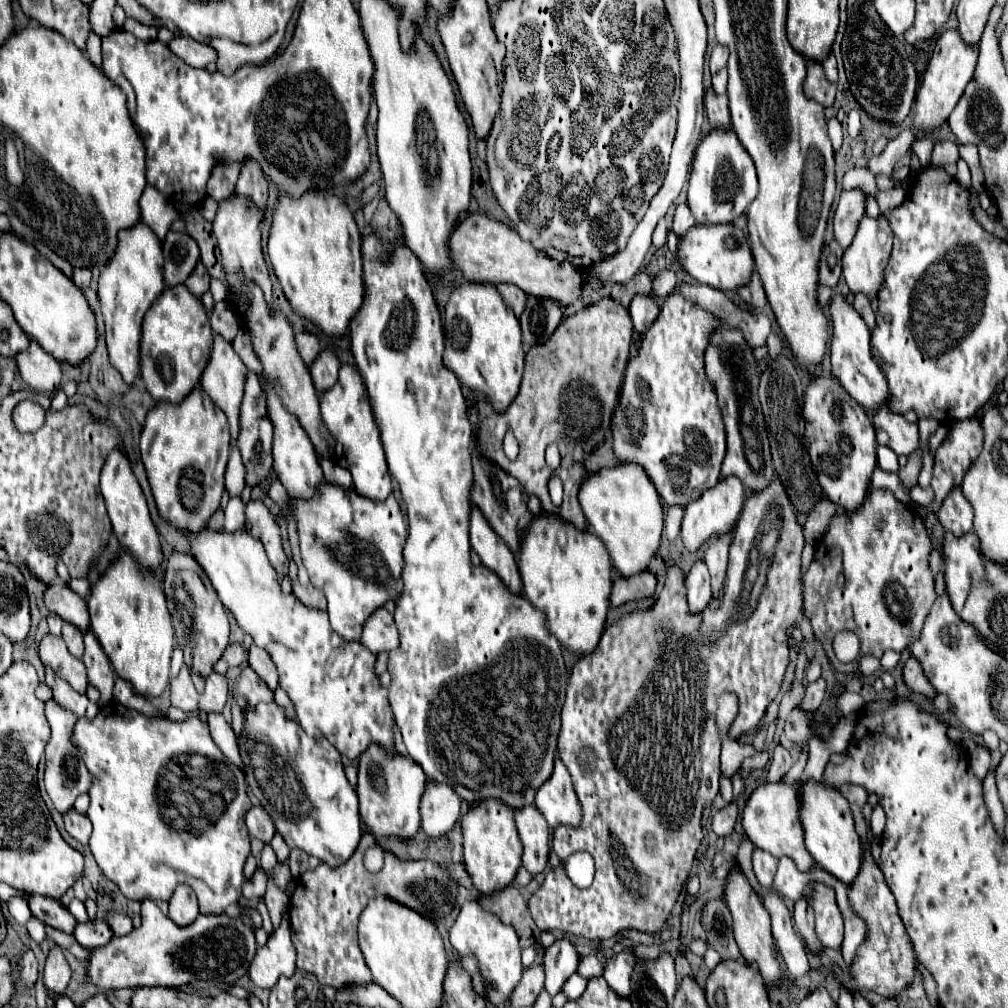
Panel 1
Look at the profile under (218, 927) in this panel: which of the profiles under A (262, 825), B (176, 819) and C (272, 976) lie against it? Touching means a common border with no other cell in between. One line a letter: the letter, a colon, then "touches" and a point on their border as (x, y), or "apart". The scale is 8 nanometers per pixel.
A: apart
B: touches (213, 913)
C: touches (252, 960)

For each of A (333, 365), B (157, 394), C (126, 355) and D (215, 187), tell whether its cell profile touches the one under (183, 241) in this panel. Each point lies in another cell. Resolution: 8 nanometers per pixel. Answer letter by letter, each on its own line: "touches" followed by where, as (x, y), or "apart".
A: apart
B: touches (174, 286)
C: touches (162, 264)
D: apart

